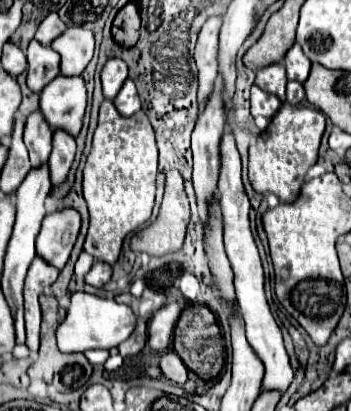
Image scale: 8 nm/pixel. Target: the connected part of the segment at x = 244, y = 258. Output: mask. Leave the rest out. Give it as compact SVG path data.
M225 131L221 141L221 175L219 175L219 203L221 203L221 219L223 219L223 243L225 253L231 261L231 269L235 273L235 295L239 309L245 319L245 331L247 341L253 347L253 351L259 355L259 359L265 365L265 377L263 377L263 389L281 389L285 391L289 383L293 381L293 369L289 365L287 351L283 347L281 329L275 323L271 309L267 305L265 293L263 293L263 267L257 253L257 245L253 241L251 229L249 229L249 199L245 195L243 183L241 183L241 159L239 151L235 147L235 139L231 131Z

